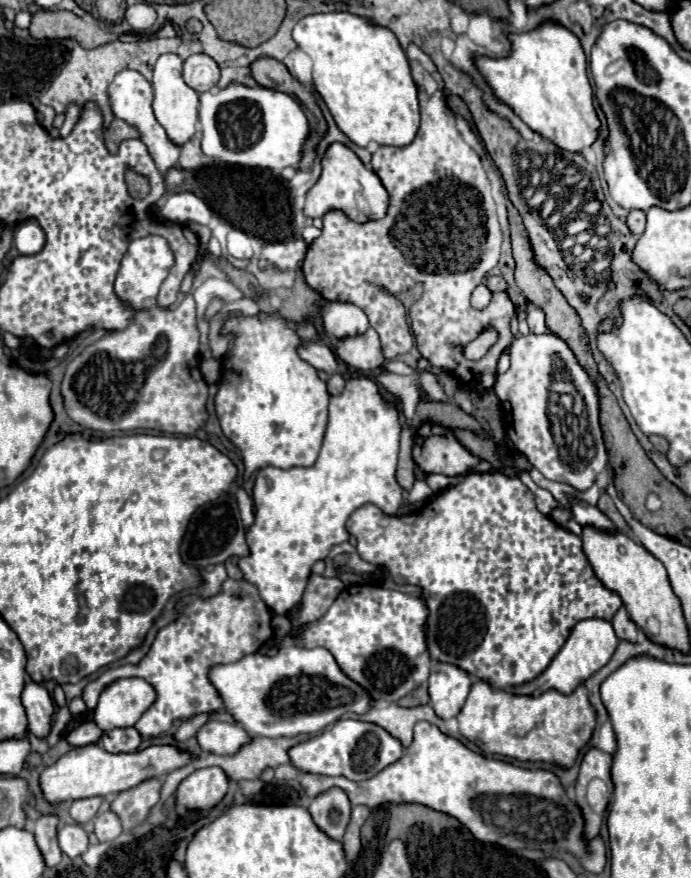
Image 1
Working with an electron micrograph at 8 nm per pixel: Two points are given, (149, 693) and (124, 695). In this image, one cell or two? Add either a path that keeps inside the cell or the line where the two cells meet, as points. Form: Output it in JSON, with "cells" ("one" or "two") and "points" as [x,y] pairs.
{"cells":"one","points":[[137,691]]}

